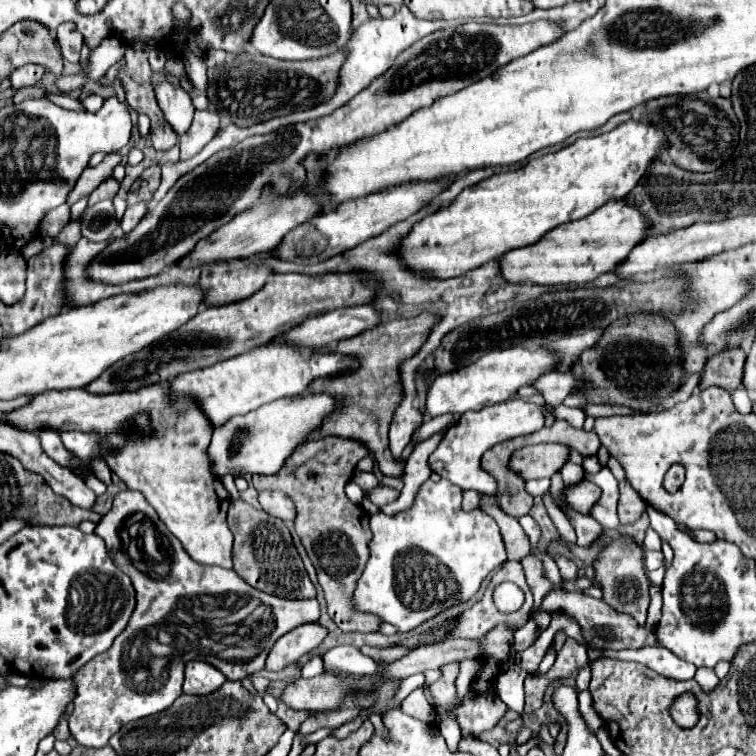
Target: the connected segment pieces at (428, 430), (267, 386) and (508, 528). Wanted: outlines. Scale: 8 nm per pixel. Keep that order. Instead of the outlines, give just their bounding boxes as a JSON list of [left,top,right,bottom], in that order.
[[414,414,452,442],[172,342,358,426],[480,494,530,560]]

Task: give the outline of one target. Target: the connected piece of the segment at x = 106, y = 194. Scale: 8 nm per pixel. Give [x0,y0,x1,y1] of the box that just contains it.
[88,178,118,206]

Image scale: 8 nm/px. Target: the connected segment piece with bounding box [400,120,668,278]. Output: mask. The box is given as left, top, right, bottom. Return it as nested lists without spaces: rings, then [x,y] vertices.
[[[636,120],[622,122],[608,134],[578,138],[574,144],[532,158],[526,166],[500,172],[460,196],[436,214],[414,226],[400,246],[402,262],[422,276],[454,278],[502,254],[534,244],[550,228],[580,220],[614,198],[624,198],[666,150],[662,128]]]

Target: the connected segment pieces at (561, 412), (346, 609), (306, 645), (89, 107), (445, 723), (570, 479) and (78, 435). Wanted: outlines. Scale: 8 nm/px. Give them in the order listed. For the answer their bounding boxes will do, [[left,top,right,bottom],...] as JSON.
[[546,406,586,429],[252,436,382,632],[266,624,326,672],[80,94,102,112],[436,712,462,750],[560,462,584,486],[60,432,108,460]]

